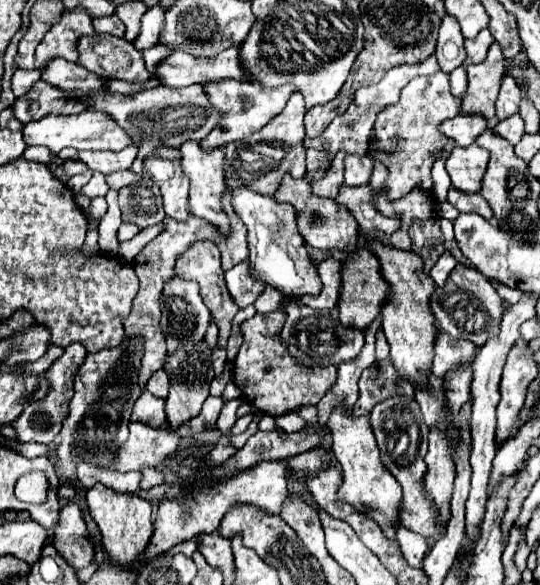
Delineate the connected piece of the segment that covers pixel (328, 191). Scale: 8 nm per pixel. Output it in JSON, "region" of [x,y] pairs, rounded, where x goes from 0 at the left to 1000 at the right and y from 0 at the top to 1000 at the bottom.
{"region":[[[628,258],[609,285],[609,292],[602,296],[598,306],[576,309],[576,323],[580,333],[587,337],[617,337],[628,330],[628,320],[635,316],[635,272],[639,272],[639,258]]]}

